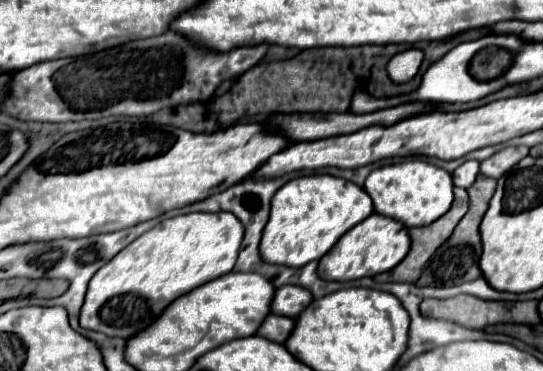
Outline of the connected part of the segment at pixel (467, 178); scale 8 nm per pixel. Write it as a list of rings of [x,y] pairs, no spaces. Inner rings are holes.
[[[465,161],[453,171],[453,185],[467,189],[473,185],[477,173],[479,173],[479,161]]]

